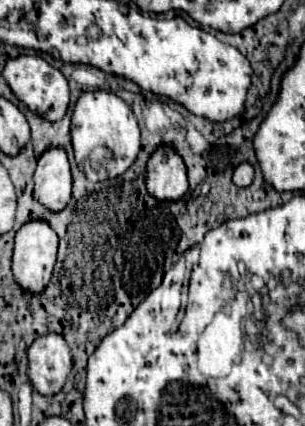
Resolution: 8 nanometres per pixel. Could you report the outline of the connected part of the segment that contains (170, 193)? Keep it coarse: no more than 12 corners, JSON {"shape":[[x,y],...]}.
{"shape":[[158,145],[146,169],[156,199],[188,191],[186,165],[172,145]]}

